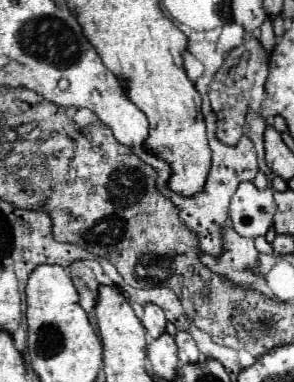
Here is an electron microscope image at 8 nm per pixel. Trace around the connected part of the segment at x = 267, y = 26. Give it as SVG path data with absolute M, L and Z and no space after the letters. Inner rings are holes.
M267 17L267 19L263 21L259 41L263 43L263 47L265 47L267 53L271 53L271 49L275 47L275 35L273 35L273 21L271 21L271 17Z

